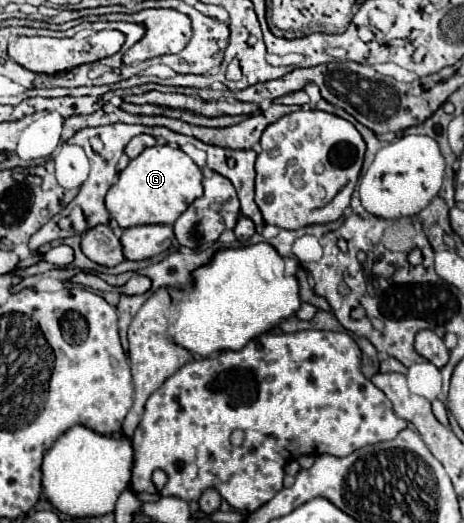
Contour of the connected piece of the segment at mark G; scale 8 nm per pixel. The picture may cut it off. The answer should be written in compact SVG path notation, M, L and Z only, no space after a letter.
M155 145L145 149L137 159L129 161L127 169L119 173L119 181L109 189L105 197L105 207L109 215L119 223L121 229L131 229L137 225L173 225L177 217L203 193L201 185L201 169L193 163L189 155L185 155L181 149L173 149L167 145Z

